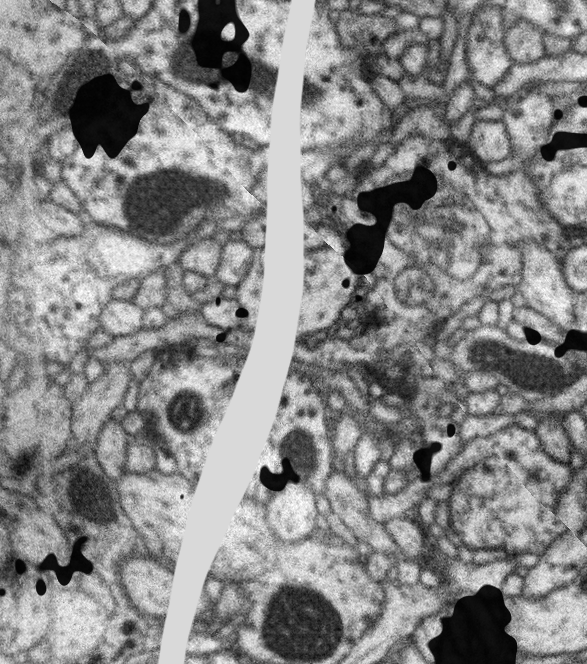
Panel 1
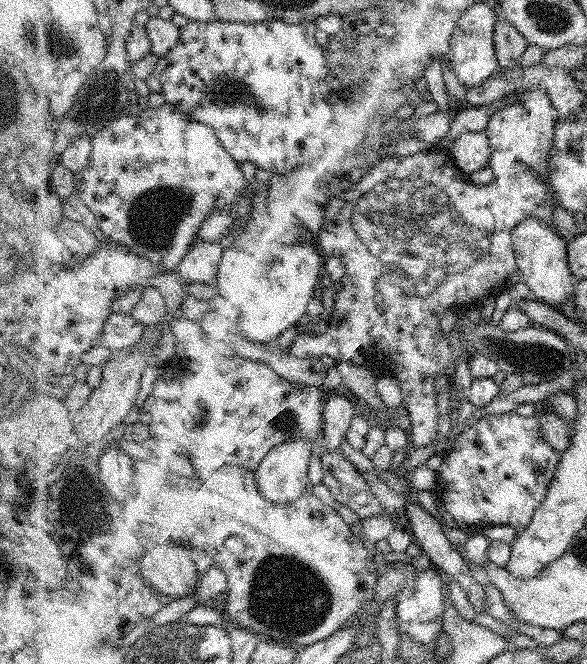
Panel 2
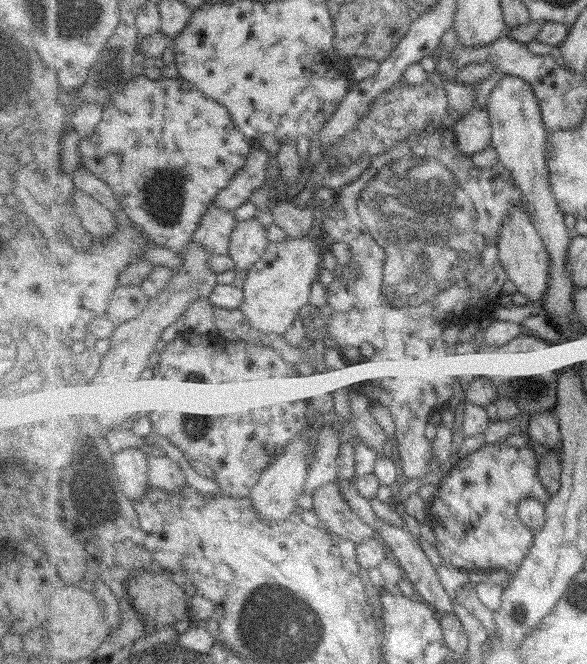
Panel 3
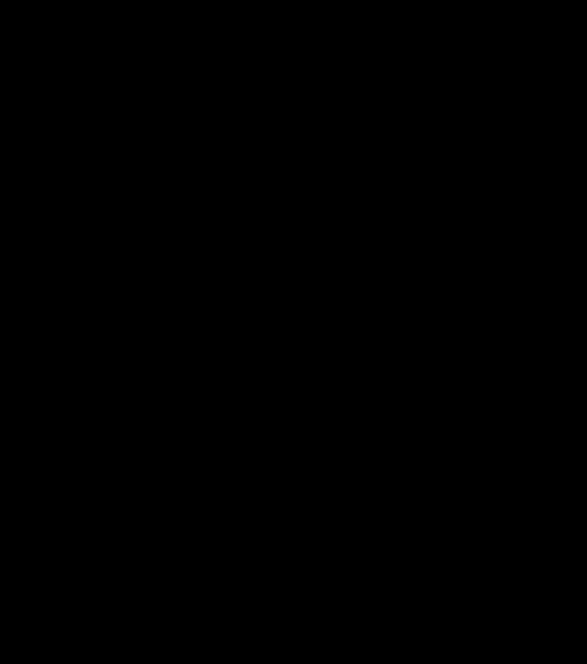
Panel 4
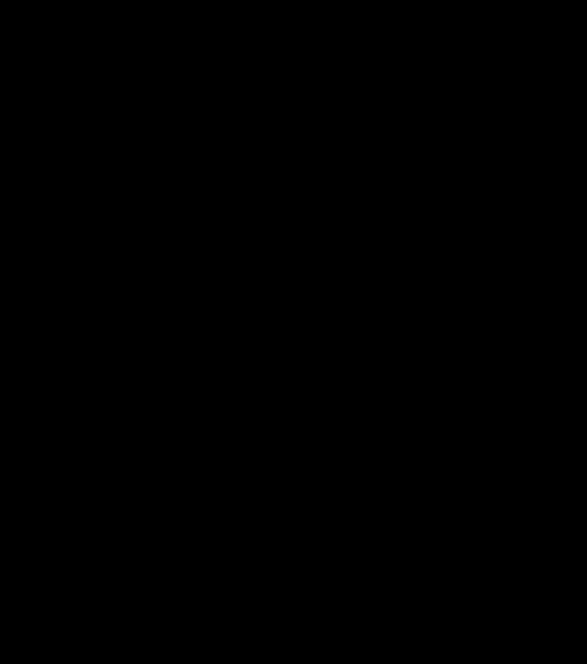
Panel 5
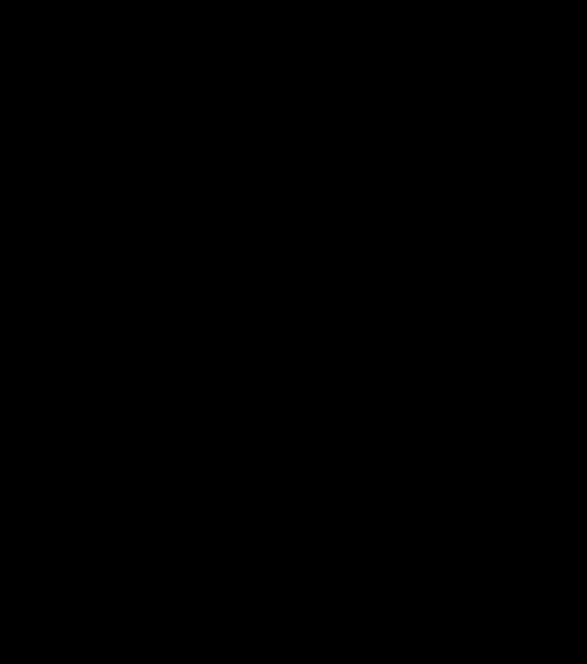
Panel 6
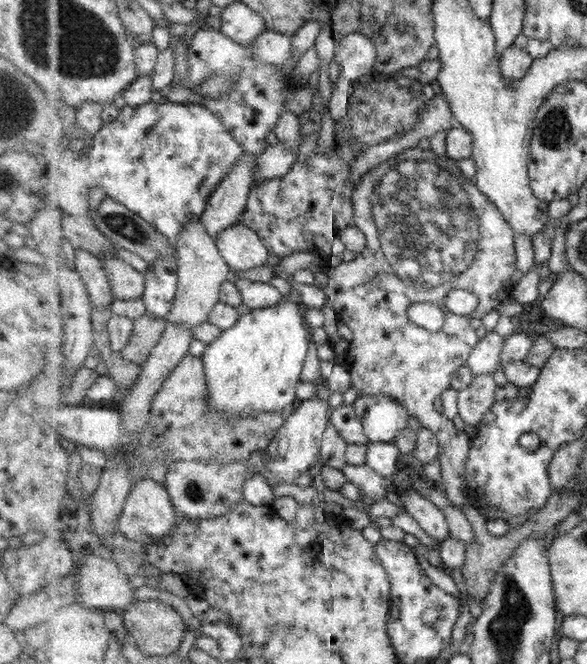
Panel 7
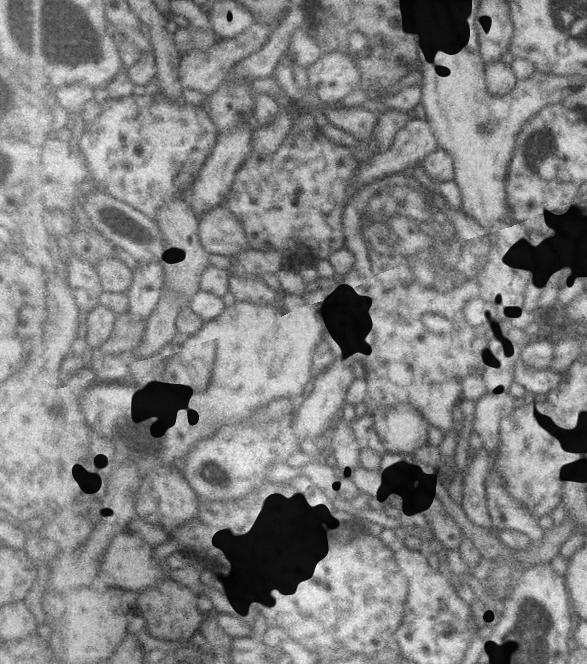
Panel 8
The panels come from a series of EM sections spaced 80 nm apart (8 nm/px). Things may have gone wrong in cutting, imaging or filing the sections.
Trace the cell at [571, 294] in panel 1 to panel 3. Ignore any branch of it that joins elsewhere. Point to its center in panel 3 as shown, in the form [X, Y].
[524, 255]

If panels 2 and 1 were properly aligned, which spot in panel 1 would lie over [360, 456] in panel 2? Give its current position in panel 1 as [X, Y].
[367, 483]

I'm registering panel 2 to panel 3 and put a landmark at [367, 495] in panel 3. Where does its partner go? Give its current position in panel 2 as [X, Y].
[378, 468]

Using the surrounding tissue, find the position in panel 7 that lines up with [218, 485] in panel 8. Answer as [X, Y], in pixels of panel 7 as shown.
[202, 507]

